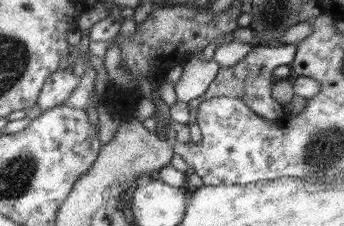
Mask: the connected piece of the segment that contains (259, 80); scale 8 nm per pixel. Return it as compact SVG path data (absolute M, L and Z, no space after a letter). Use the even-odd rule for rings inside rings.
M258 44L245 57L238 61L229 69L219 69L217 77L209 85L207 91L198 99L192 99L189 104L190 118L188 124L182 132L189 137L189 141L193 143L202 143L202 132L198 127L196 115L198 107L205 100L216 98L219 96L239 98L244 101L255 113L267 121L277 121L284 117L284 108L273 97L273 85L275 85L275 77L273 72L282 65L290 65L293 63L293 58L296 56L297 46L293 44Z

